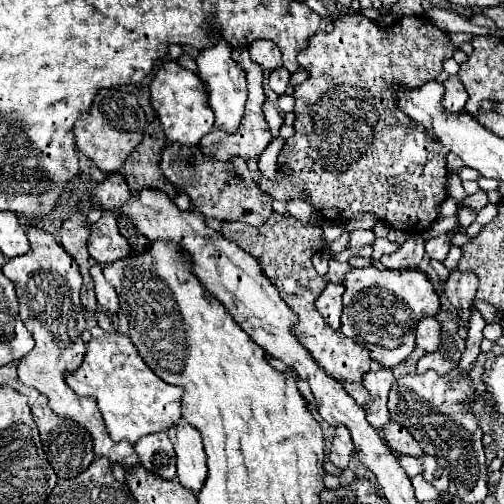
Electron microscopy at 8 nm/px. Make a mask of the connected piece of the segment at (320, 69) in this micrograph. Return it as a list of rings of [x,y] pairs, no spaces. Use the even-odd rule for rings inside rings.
[[[348,13],[348,15],[340,15],[336,19],[336,27],[332,33],[316,33],[314,37],[308,39],[308,47],[304,51],[298,53],[298,63],[310,73],[310,77],[302,83],[302,85],[296,85],[294,87],[294,99],[296,99],[296,107],[294,107],[294,115],[296,115],[296,121],[294,121],[294,131],[296,135],[292,139],[286,139],[284,141],[284,147],[280,151],[280,157],[278,157],[278,165],[286,163],[288,167],[292,167],[292,175],[284,175],[282,171],[278,171],[278,179],[276,181],[268,181],[264,177],[260,177],[258,181],[258,187],[268,193],[270,197],[274,199],[280,199],[280,201],[288,201],[292,197],[296,199],[304,199],[304,191],[306,191],[306,201],[314,207],[314,209],[320,209],[322,213],[330,213],[326,217],[332,217],[332,219],[340,219],[340,221],[348,221],[352,215],[356,213],[374,213],[380,221],[388,223],[390,227],[394,229],[400,229],[404,233],[420,233],[420,231],[426,231],[438,217],[438,207],[440,203],[446,199],[446,183],[448,183],[448,169],[446,169],[446,147],[442,147],[438,141],[430,139],[430,135],[426,131],[420,131],[412,125],[412,119],[402,111],[398,109],[398,97],[396,97],[396,91],[394,87],[400,85],[404,89],[414,89],[414,87],[420,87],[428,81],[434,81],[440,73],[442,73],[442,63],[446,59],[450,59],[456,51],[458,51],[458,45],[454,45],[450,41],[450,35],[446,31],[442,31],[440,27],[436,27],[428,17],[402,17],[398,19],[402,23],[396,23],[396,25],[390,25],[390,27],[380,27],[378,23],[362,17],[362,15],[356,15],[356,13]]]

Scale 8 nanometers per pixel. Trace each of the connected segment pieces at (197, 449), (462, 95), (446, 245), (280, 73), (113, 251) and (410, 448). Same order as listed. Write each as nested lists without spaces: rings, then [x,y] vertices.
[[[182,419],[178,425],[170,427],[166,433],[178,455],[178,461],[176,461],[178,481],[186,489],[190,489],[194,495],[198,495],[198,491],[202,489],[206,481],[206,473],[208,473],[200,431]]]
[[[448,77],[444,81],[444,97],[442,97],[442,107],[446,111],[452,111],[452,113],[460,113],[462,107],[466,105],[468,101],[468,93],[462,85],[462,81],[458,77]]]
[[[446,233],[438,235],[438,237],[430,239],[430,241],[426,241],[426,255],[430,259],[436,259],[436,261],[442,263],[446,259],[448,251],[450,251],[450,237]]]
[[[284,67],[276,69],[270,73],[270,87],[276,91],[276,95],[284,95],[286,89],[288,89],[288,81],[290,81],[290,75]]]
[[[104,213],[94,225],[92,235],[88,239],[88,253],[96,263],[114,263],[130,257],[130,245],[120,235],[116,217],[112,213]]]
[[[388,421],[384,427],[382,427],[382,437],[386,441],[386,445],[396,451],[398,455],[422,455],[424,451],[420,449],[420,445],[414,441],[414,437],[402,427],[398,425],[396,421]]]

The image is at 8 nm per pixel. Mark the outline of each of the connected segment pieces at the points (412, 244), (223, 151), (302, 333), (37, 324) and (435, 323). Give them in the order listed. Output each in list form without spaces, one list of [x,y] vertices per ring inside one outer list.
[[[418,235],[418,239],[408,239],[402,245],[402,251],[392,253],[392,255],[382,255],[380,263],[388,269],[416,269],[418,263],[424,257],[424,239]]]
[[[232,49],[232,59],[246,71],[246,79],[248,79],[248,101],[246,101],[246,113],[242,117],[242,123],[238,127],[238,131],[234,135],[226,135],[222,131],[216,131],[212,129],[202,141],[200,141],[200,147],[202,147],[202,153],[204,155],[210,155],[212,159],[218,159],[218,161],[230,161],[234,157],[240,157],[244,161],[248,159],[256,159],[260,157],[260,153],[270,145],[272,141],[272,135],[268,131],[268,123],[264,119],[264,113],[262,113],[262,103],[266,99],[264,95],[264,89],[262,89],[262,69],[250,59],[248,55],[248,49]]]
[[[272,213],[268,221],[262,227],[250,227],[240,221],[228,221],[222,223],[220,233],[234,241],[238,247],[242,247],[246,253],[250,253],[270,279],[270,283],[278,289],[280,297],[292,307],[298,321],[294,325],[296,339],[308,349],[312,359],[334,379],[338,381],[354,381],[360,383],[362,375],[370,371],[370,351],[366,347],[360,347],[356,341],[344,337],[340,331],[334,331],[318,313],[314,299],[322,293],[326,287],[326,279],[318,277],[312,265],[314,253],[318,253],[324,241],[324,231],[318,225],[304,223],[290,213]]]
[[[28,227],[28,239],[30,239],[30,251],[22,257],[8,259],[8,263],[2,267],[2,273],[16,287],[16,297],[20,303],[20,319],[36,339],[34,349],[18,361],[18,379],[24,385],[34,387],[42,395],[46,395],[48,405],[54,413],[84,425],[94,437],[96,455],[100,457],[104,455],[110,459],[112,465],[120,463],[124,469],[134,467],[138,463],[134,447],[126,441],[116,443],[114,439],[110,439],[104,427],[104,419],[96,407],[96,401],[92,397],[76,395],[64,383],[64,373],[76,371],[86,353],[86,345],[82,341],[86,319],[78,297],[82,287],[82,275],[78,271],[78,265],[70,255],[66,255],[66,251],[56,243],[56,239],[48,231],[38,227]]]
[[[426,317],[416,327],[416,345],[424,351],[436,351],[440,345],[440,321],[436,317]]]

